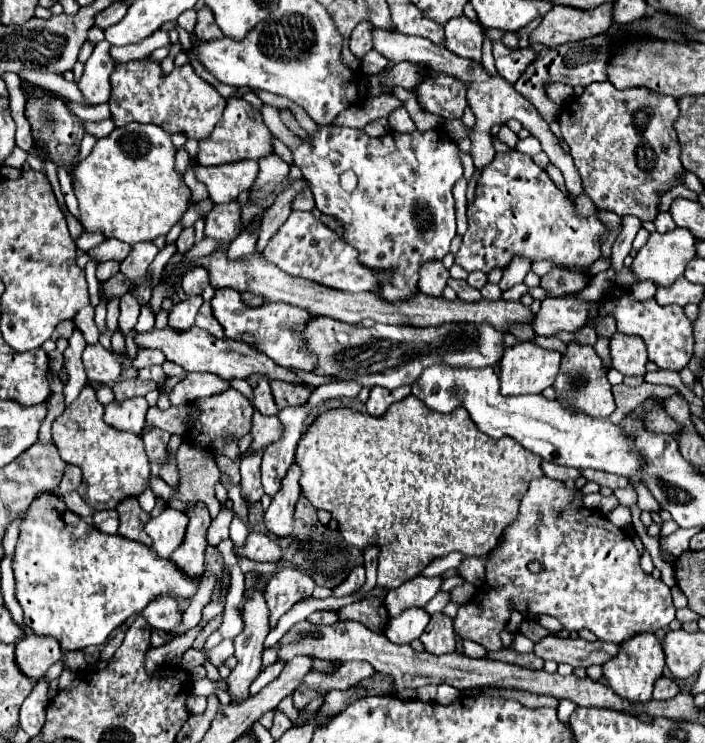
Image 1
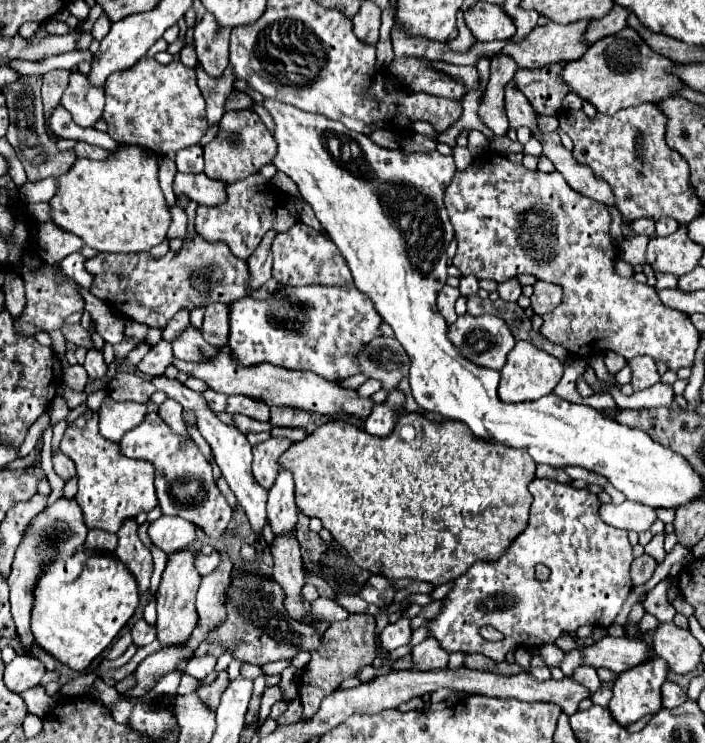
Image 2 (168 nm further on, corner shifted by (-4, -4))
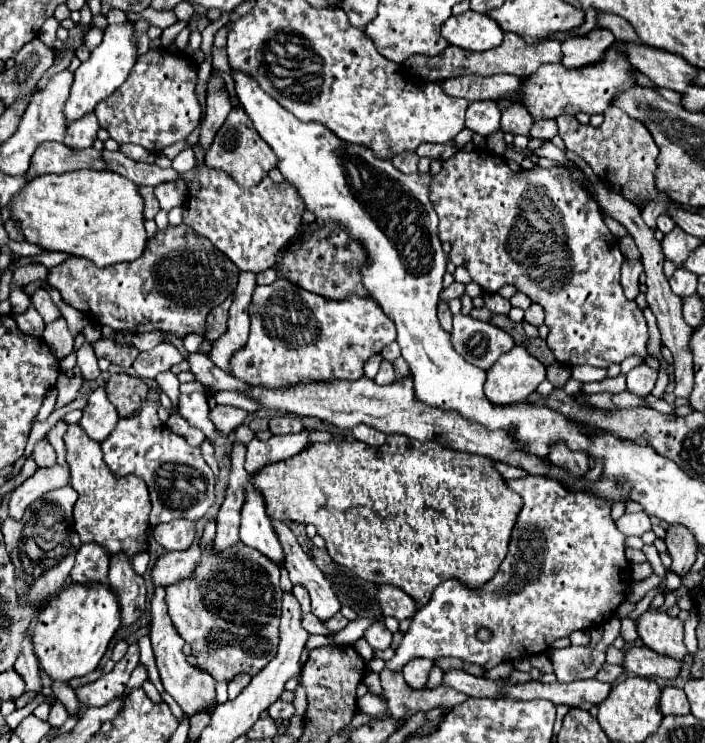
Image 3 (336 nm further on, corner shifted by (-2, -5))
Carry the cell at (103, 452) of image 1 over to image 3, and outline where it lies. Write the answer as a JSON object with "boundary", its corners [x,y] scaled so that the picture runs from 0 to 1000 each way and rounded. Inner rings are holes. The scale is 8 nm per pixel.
{"boundary":[[[101,569],[92,583],[92,604],[95,604],[95,623],[101,631],[101,653],[112,664],[112,672],[104,685],[106,715],[112,717],[115,728],[135,728],[146,734],[157,747],[177,742],[189,750],[194,742],[209,739],[209,696],[214,688],[211,661],[203,645],[194,639],[177,639],[177,645],[166,645],[155,629],[149,629],[143,599],[115,580],[112,569]]]}

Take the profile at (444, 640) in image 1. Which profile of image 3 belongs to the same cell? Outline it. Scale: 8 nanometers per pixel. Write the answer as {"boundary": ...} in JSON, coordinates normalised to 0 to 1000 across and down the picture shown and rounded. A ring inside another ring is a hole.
{"boundary":[[[583,887],[572,898],[572,911],[574,911],[577,922],[586,925],[586,927],[600,927],[606,914],[609,914],[611,898],[614,898],[611,887]]]}

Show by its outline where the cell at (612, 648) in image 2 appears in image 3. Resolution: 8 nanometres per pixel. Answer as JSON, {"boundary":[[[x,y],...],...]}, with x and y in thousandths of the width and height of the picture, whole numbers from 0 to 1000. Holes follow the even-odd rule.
{"boundary":[[[892,871],[887,873],[887,887],[884,887],[884,900],[909,911],[938,911],[938,914],[957,914],[966,890],[943,884],[929,879],[921,871]]]}

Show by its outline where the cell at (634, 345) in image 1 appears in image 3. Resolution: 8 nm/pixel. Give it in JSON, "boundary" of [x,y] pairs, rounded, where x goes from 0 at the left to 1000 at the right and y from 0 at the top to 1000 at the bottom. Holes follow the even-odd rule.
{"boundary":[[[909,489],[889,502],[889,526],[901,532],[921,532],[929,521],[929,513],[932,513],[932,499]]]}

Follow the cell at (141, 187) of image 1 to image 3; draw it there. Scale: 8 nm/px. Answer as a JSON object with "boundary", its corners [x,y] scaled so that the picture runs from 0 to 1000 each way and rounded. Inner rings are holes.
{"boundary":[[[115,227],[101,230],[92,236],[55,236],[50,238],[35,257],[27,257],[18,265],[18,284],[16,292],[21,292],[30,300],[33,316],[41,327],[52,327],[64,332],[67,338],[92,338],[98,343],[123,346],[138,359],[152,359],[174,351],[197,349],[206,338],[209,314],[206,314],[206,289],[203,289],[206,273],[197,260],[197,252],[160,230],[132,230],[132,227]]]}

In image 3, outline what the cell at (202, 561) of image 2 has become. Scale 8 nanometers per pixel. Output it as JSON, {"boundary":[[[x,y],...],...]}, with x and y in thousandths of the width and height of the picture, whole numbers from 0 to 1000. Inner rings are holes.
{"boundary":[[[271,734],[268,739],[254,744],[231,744],[217,763],[220,790],[243,787],[271,777],[271,771],[279,766],[282,752],[285,752],[285,739],[279,734]]]}

